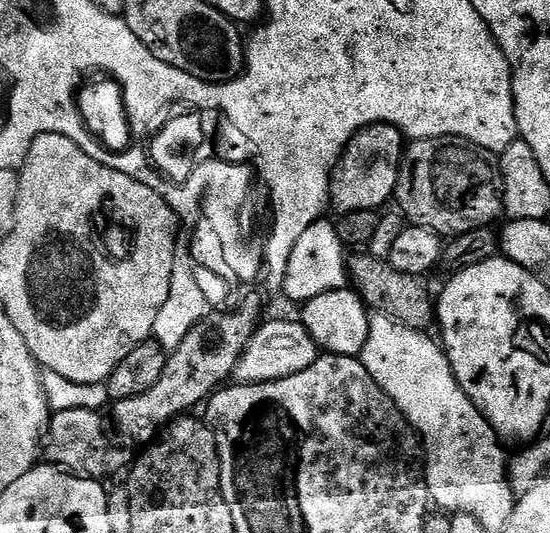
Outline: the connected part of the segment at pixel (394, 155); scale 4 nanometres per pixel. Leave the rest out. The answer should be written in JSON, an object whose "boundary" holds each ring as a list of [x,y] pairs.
{"boundary":[[[367,125],[355,134],[331,171],[330,208],[336,209],[339,215],[370,209],[382,210],[382,205],[395,196],[399,165],[403,162],[404,152],[405,138],[392,125]]]}

